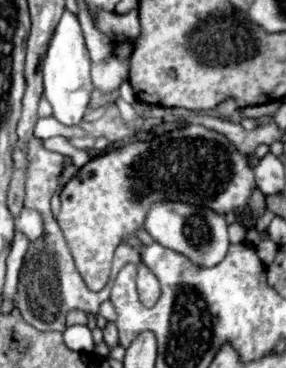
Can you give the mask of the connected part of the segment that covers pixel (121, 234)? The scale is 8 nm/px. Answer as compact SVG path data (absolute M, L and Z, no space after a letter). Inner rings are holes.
M184 124L182 128L170 130L162 136L156 136L150 142L130 142L118 150L104 152L92 158L82 166L74 178L60 192L60 214L58 226L64 232L68 248L72 252L76 270L92 292L98 292L110 280L110 262L114 250L124 238L136 236L138 230L144 230L144 216L148 216L152 204L164 200L180 200L192 206L202 206L218 214L228 214L244 210L256 190L254 170L248 164L248 156L242 154L224 134L208 130L196 124Z

